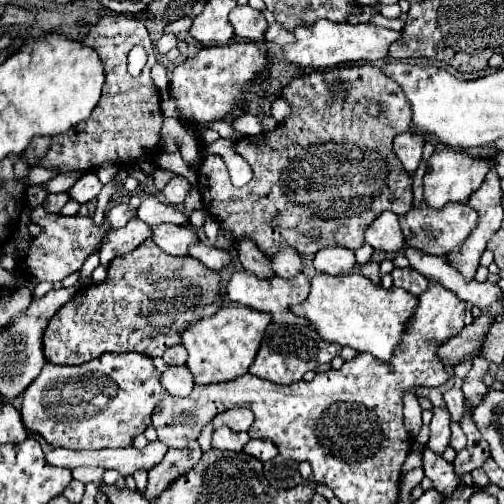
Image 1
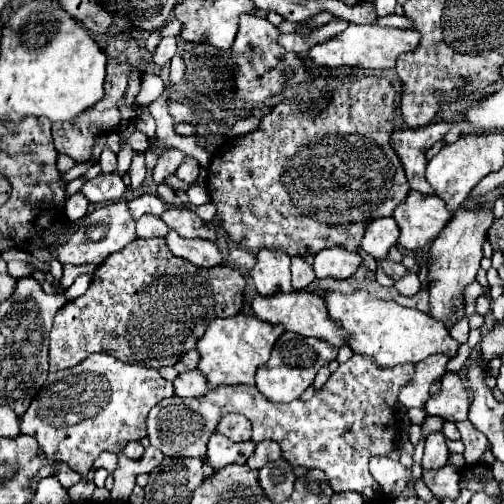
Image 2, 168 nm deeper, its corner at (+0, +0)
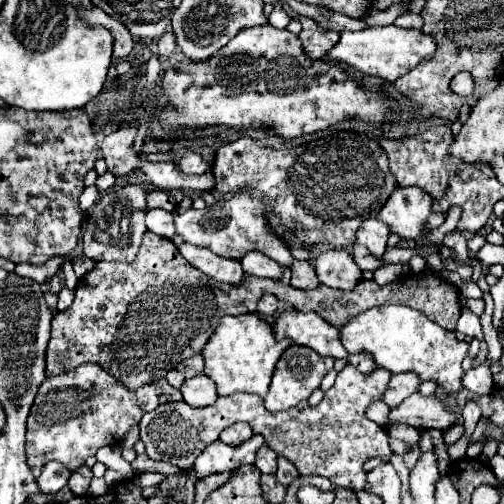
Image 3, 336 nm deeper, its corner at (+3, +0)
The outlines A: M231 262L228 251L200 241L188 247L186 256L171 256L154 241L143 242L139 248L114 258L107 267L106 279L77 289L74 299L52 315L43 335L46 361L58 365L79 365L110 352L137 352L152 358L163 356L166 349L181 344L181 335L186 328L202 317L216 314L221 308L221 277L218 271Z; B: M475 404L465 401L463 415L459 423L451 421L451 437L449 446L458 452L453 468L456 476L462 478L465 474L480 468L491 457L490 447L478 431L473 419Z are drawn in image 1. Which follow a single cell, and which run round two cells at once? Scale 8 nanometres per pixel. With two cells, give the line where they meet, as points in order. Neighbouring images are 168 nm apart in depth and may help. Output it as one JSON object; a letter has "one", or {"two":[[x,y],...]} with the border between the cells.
{"A":{"two":[[188,255],[199,259],[207,267],[217,271]]},"B":{"two":[[459,423],[466,442],[458,452]]}}

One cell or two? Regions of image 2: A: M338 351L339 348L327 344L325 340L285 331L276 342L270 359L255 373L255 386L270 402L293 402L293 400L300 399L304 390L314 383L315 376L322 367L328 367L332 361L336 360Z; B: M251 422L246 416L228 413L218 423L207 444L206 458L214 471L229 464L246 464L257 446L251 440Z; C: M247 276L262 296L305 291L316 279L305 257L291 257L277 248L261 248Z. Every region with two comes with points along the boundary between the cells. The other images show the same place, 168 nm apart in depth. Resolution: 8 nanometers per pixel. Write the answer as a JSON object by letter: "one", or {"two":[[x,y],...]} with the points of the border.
{"A":"one","B":{"two":[[216,431],[234,441],[241,442],[250,439]]},"C":{"two":[[291,257],[290,284],[293,290]]}}

